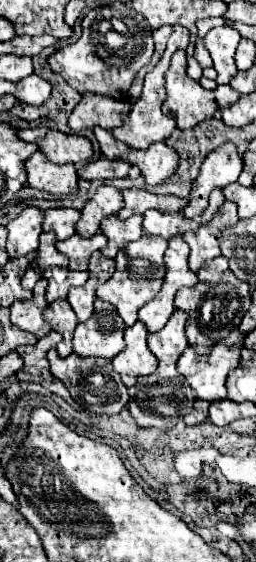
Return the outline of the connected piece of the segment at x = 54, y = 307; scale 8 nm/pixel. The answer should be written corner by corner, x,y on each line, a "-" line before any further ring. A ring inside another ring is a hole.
58,299
52,305
48,305
48,309
44,311
44,319
52,325
54,331
58,331
64,339
62,343
58,343
58,355
60,357
68,357
72,353
72,333
78,325
76,315
70,307
70,303
66,299

